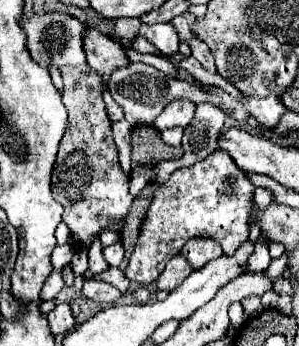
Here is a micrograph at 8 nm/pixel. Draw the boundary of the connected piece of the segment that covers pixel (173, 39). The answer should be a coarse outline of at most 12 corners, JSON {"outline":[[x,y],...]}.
{"outline":[[171,23],[143,24],[140,35],[163,55],[179,51]]}

